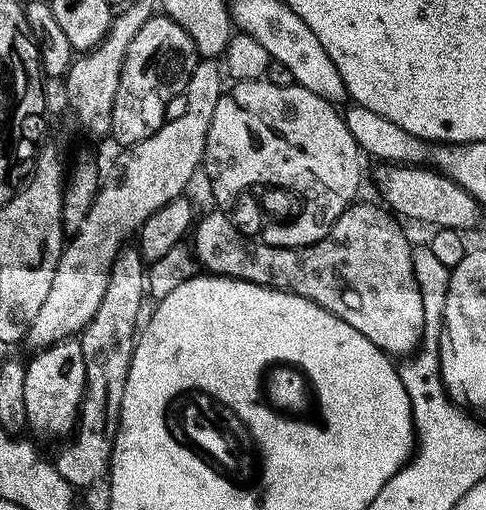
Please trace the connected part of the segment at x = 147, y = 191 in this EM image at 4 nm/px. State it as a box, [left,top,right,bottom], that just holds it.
[26,60,225,350]

